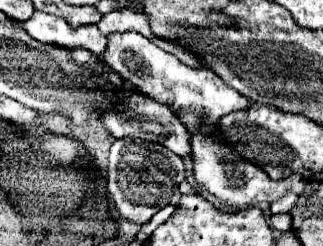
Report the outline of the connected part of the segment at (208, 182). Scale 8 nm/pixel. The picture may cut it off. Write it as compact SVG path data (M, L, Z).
M135 31L109 35L103 61L127 83L137 87L149 99L167 105L177 115L177 119L185 125L189 133L193 175L197 185L215 195L231 209L245 209L261 203L271 203L283 197L287 189L293 189L299 195L305 187L305 179L301 175L291 175L289 181L271 181L263 169L245 161L233 147L225 143L225 139L219 133L215 133L223 115L239 109L249 109L251 101L233 87L225 85L213 71L193 69L181 63L175 55L159 49L153 41Z

